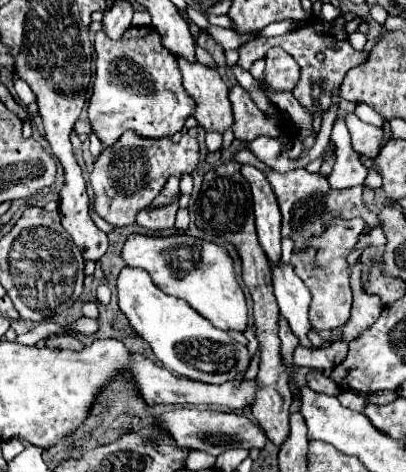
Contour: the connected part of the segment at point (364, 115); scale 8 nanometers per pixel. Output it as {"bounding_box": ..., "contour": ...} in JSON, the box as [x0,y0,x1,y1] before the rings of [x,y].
{"bounding_box":[355,105,387,129],"contour":[[[357,105],[355,114],[361,121],[379,127],[379,129],[383,129],[385,123],[387,123],[387,119],[383,119],[379,113],[375,113],[375,111],[373,111],[371,107],[367,107],[367,105]]]}

